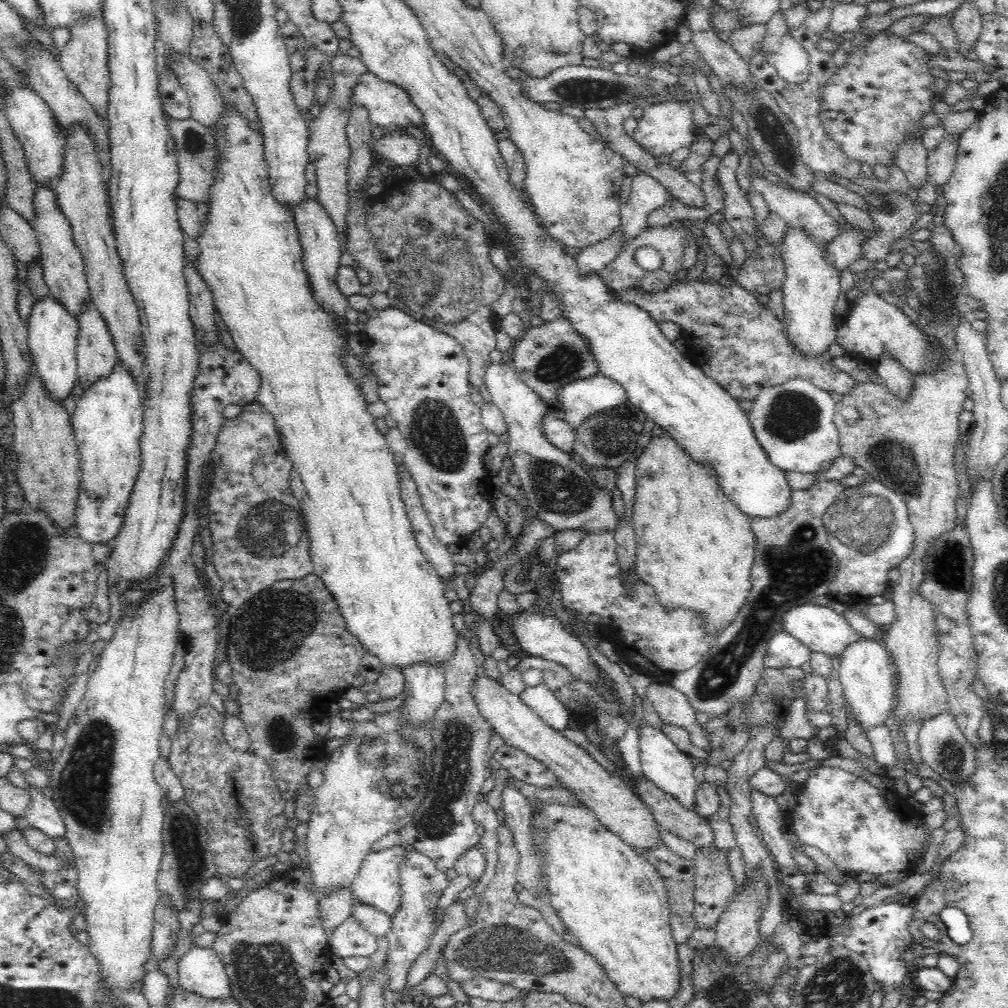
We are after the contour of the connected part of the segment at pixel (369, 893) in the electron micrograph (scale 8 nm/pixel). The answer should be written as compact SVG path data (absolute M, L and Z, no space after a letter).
M393 846L380 851L370 851L363 860L356 880L352 884L351 894L364 904L374 905L378 910L392 916L400 908L401 880L398 876L398 864L406 858L402 846Z

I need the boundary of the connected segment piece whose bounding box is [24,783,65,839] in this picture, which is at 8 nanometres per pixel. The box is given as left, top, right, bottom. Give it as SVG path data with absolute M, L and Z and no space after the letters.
M30 785L26 788L30 796L30 803L24 818L30 823L30 827L36 828L46 837L60 838L65 836L65 823L61 818L54 800L45 796L42 788Z

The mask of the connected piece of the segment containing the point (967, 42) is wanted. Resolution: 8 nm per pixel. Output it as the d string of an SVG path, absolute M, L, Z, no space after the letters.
M969 1L963 2L955 10L952 19L952 29L956 30L960 53L969 53L969 50L974 49L981 28L982 15L980 15L978 9Z

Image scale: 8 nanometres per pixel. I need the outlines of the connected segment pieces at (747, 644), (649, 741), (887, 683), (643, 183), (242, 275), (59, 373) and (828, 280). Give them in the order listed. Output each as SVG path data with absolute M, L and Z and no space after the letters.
M820 479L816 480L808 488L791 490L790 492L790 502L786 506L786 510L782 510L779 514L774 514L770 518L762 517L750 517L750 526L755 534L755 559L753 562L753 567L751 570L751 590L749 592L747 601L744 603L744 606L741 606L739 613L736 615L736 618L723 630L720 631L718 637L716 638L716 644L712 646L710 650L702 657L702 660L695 664L692 668L688 670L679 672L675 674L675 677L671 679L671 685L679 690L682 694L685 694L692 705L694 710L700 710L707 713L721 714L726 713L728 708L736 706L738 702L740 704L748 704L748 698L752 696L754 688L756 688L756 682L760 680L760 674L763 672L765 666L765 652L767 650L769 638L772 638L778 631L782 630L782 620L783 614L792 607L796 605L801 605L802 603L810 603L812 598L816 596L822 596L822 594L828 595L829 586L832 584L832 581L836 578L837 573L837 558L832 551L832 546L830 546L829 536L827 535L826 529L822 528L822 520L820 520L820 500L822 502L828 502L832 504L835 498L843 493L843 490L846 489L839 481L824 481L820 484Z
M643 721L638 730L640 737L640 759L644 776L664 793L676 798L687 810L696 814L695 798L699 783L693 776L693 764L690 762L688 755L678 750L664 733L645 725L645 723Z
M862 639L848 645L843 652L841 663L839 665L839 681L843 688L843 699L846 702L850 712L854 715L854 719L862 727L866 736L869 731L877 726L885 725L886 720L891 716L894 708L895 688L893 681L892 660L889 658L887 649L881 639Z
M638 171L633 177L631 194L628 202L620 209L620 239L622 239L622 246L618 253L624 248L628 242L634 241L640 234L647 229L646 218L652 210L660 208L669 198L667 190L662 184L656 182L656 179Z
M225 103L223 115L217 122L218 132L217 152L219 161L216 166L216 176L210 187L210 216L202 228L198 237L200 254L196 260L196 269L206 285L210 287L216 309L223 317L224 326L232 337L236 350L241 356L257 370L260 375L260 390L257 392L257 403L268 410L275 420L275 427L279 434L286 458L291 462L289 485L294 498L300 503L300 510L305 520L305 529L310 543L309 552L314 563L313 573L320 577L326 590L330 591L336 605L339 606L340 614L343 615L348 633L354 635L364 645L366 652L376 656L382 665L396 667L403 670L414 665L436 665L445 670L447 660L453 655L456 641L459 639L459 631L454 629L452 623L452 611L450 601L444 595L446 587L436 569L426 560L423 552L418 547L415 532L411 520L408 518L405 504L401 499L401 486L397 467L402 465L398 457L393 454L388 446L385 435L382 435L376 427L374 420L367 412L367 402L362 392L361 380L364 370L360 359L350 352L348 338L352 335L348 329L347 310L349 309L348 298L338 289L338 270L340 265L340 242L336 235L336 228L332 219L319 201L306 197L295 208L294 217L286 209L286 205L280 205L276 198L272 197L271 184L268 184L268 165L264 160L264 146L262 136L258 132L252 132L252 127L242 119L232 105Z
M49 294L35 302L30 317L26 320L28 330L28 347L33 361L36 363L37 376L43 382L45 392L62 401L68 394L78 378L76 346L79 336L79 327L76 318L72 317L64 305L60 305Z
M788 226L788 232L783 238L781 246L781 257L783 258L784 266L786 266L786 280L782 285L782 296L784 306L786 306L786 315L783 320L785 324L785 332L787 338L792 343L793 348L798 353L806 355L806 357L817 357L824 352L828 352L830 346L836 343L838 329L835 325L834 307L836 306L838 295L840 294L840 271L835 270L829 264L827 258L824 258L824 242L812 241L804 230L792 229Z

